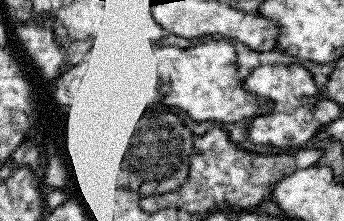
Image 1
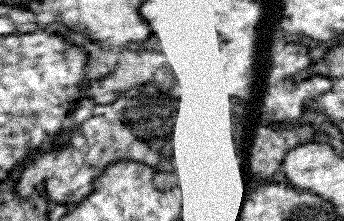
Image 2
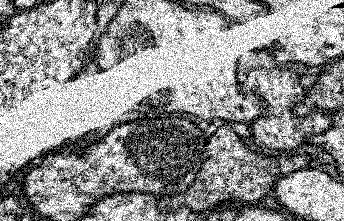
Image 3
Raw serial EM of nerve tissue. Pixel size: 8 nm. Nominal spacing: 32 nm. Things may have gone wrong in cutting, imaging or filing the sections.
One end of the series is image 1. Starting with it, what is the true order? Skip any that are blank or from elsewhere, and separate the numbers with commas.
1, 2, 3

